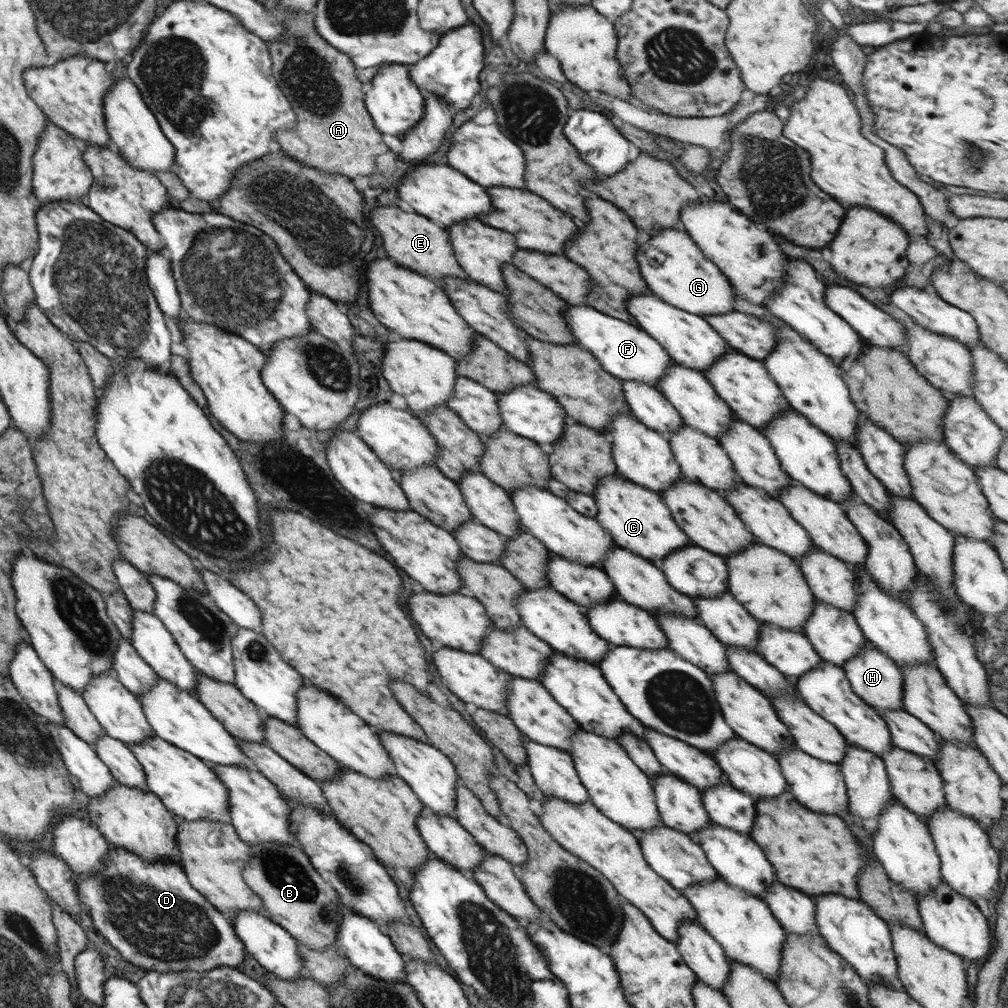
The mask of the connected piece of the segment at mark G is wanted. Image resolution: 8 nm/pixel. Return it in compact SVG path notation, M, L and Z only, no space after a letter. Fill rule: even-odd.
M681 228L660 229L659 233L639 244L635 257L648 288L664 302L700 316L734 311L733 286L728 277L704 256L700 247ZM650 246L660 252L656 258L646 257L646 250Z

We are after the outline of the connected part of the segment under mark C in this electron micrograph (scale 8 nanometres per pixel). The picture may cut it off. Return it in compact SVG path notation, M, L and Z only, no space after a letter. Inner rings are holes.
M620 474L604 477L599 484L593 496L598 507L595 519L612 535L616 546L657 564L674 550L683 549L686 544L690 544L658 492L638 486Z

